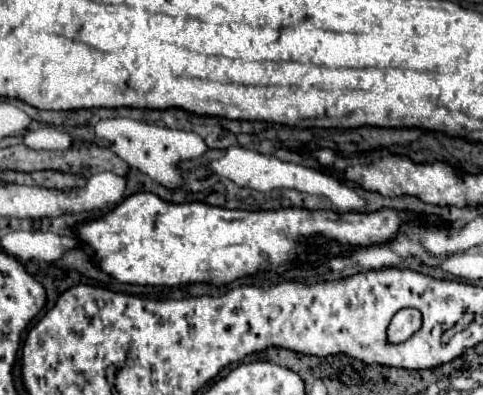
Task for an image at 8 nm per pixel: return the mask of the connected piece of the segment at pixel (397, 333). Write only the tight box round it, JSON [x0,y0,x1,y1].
[389,308,421,344]

